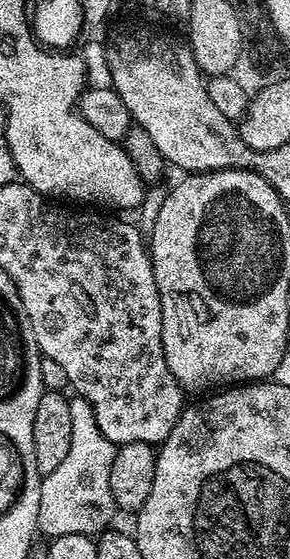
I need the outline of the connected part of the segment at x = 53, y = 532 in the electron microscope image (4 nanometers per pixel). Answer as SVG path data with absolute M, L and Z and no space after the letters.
M69 398L71 408L71 448L67 457L59 463L55 472L44 475L39 492L39 516L37 528L42 535L55 539L61 534L79 533L92 535L110 525L115 515L111 496L111 464L117 455L117 447L103 432L95 420L95 412L85 398Z

